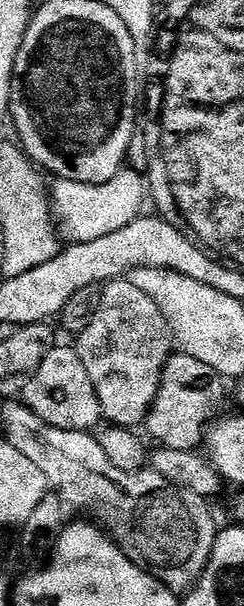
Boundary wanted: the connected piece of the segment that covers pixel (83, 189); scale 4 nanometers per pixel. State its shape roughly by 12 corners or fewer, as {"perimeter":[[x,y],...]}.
{"perimeter":[[59,178],[48,190],[63,239],[100,240],[143,217],[146,181]]}

